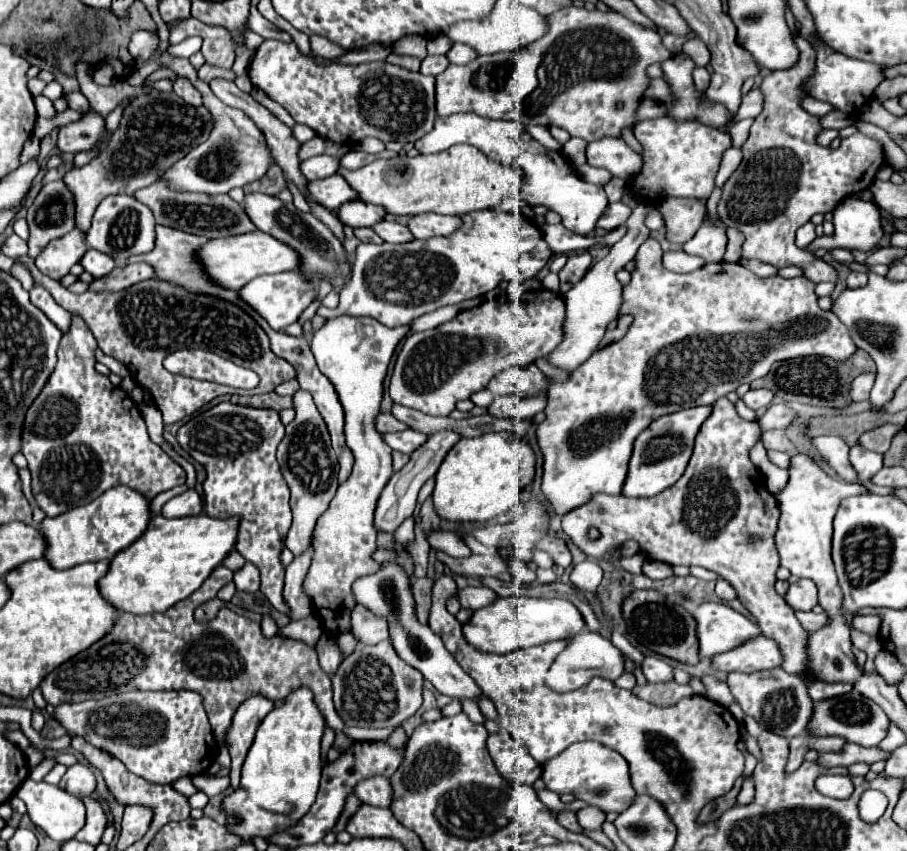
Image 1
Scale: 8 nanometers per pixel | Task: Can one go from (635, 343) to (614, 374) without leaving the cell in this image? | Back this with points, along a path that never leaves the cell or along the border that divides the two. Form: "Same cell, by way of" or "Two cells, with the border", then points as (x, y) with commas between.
Same cell, by way of (625, 358)

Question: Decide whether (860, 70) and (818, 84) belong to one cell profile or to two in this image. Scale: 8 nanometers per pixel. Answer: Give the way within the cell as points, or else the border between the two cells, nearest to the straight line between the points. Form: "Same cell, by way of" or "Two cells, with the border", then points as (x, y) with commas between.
Same cell, by way of (839, 67)

